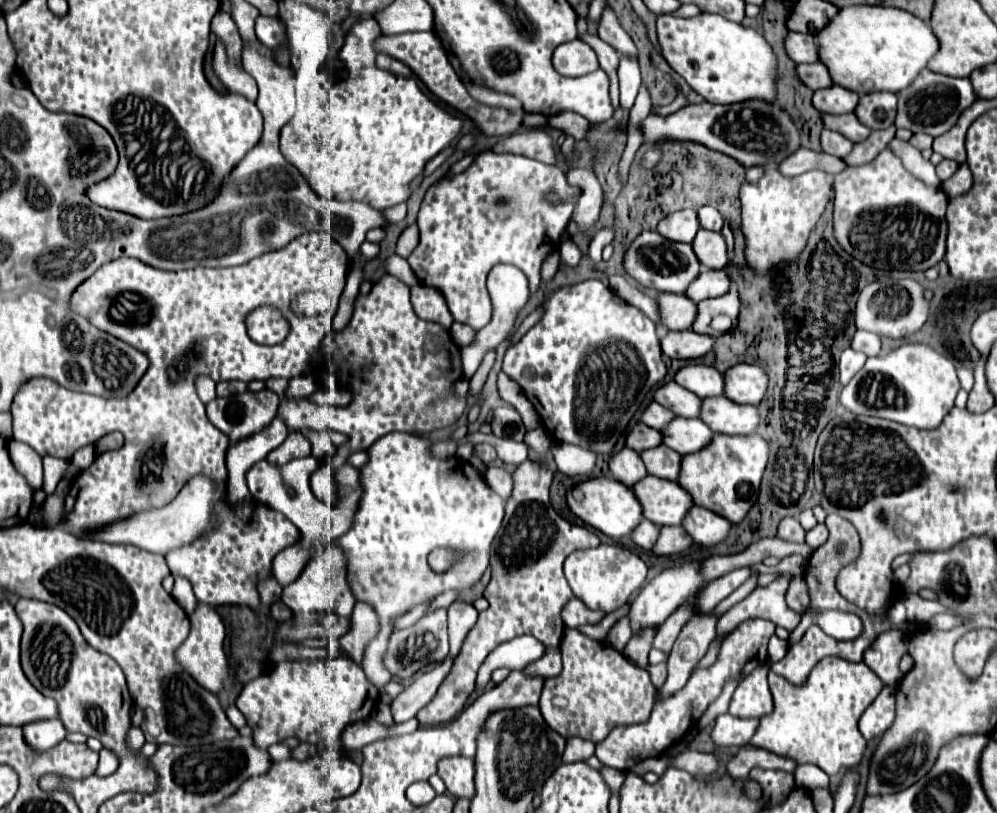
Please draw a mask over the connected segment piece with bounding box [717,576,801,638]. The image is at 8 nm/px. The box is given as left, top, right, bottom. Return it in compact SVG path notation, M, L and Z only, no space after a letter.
M779 576L769 586L755 588L743 602L735 604L727 614L723 614L717 622L717 638L727 636L741 622L751 620L751 618L763 618L763 620L769 620L769 622L793 632L795 626L801 622L801 614L787 610L786 580L785 577Z

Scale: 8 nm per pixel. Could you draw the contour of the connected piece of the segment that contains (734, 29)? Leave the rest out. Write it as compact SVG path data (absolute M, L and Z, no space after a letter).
M665 14L657 18L657 38L667 64L707 102L727 106L745 100L765 100L767 104L777 104L777 56L755 28L731 22L719 14L693 18Z

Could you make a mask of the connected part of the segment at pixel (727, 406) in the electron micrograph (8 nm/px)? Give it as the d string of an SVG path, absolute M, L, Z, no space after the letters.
M727 396L705 398L701 416L699 416L713 432L719 434L755 434L759 428L759 408L757 406L741 406Z

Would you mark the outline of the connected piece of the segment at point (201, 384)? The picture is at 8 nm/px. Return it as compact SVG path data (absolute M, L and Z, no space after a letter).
M201 376L201 378L197 380L197 394L199 394L199 398L201 398L203 402L215 400L215 398L217 398L217 394L215 394L215 382L213 382L211 378L207 378L207 376Z

